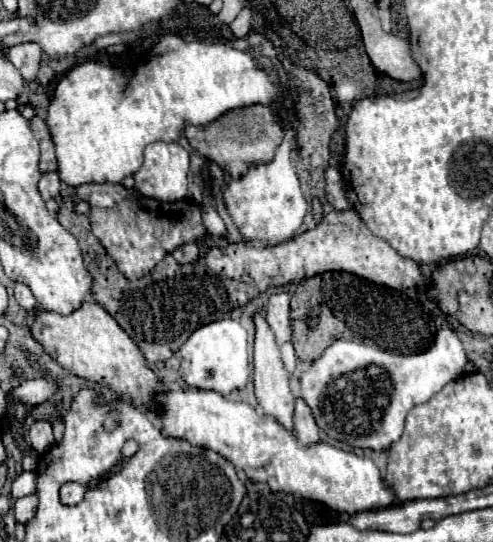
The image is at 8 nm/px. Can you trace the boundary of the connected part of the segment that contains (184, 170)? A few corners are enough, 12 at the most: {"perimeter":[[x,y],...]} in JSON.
{"perimeter":[[180,143],[146,147],[134,175],[146,198],[188,197],[190,153]]}

